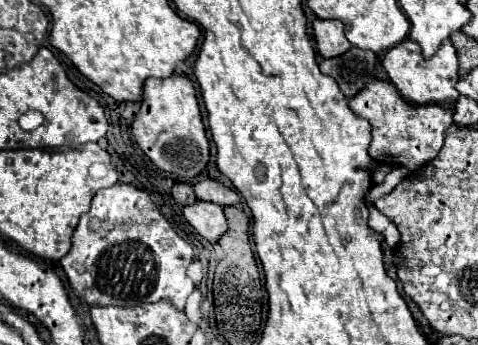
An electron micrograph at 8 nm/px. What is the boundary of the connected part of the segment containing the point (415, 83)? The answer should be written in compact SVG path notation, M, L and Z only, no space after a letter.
M405 39L403 43L389 49L383 57L383 67L391 79L391 83L399 89L399 93L415 103L415 105L427 105L427 103L441 103L441 101L455 101L459 97L455 85L459 79L457 73L457 53L451 43L451 39L445 39L437 53L431 59L425 59L421 53L421 47L413 39Z

